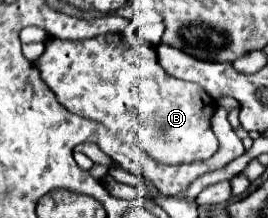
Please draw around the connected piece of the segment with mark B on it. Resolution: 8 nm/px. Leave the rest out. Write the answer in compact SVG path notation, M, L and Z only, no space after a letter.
M102 34L88 40L60 40L50 38L42 58L36 62L42 80L54 90L56 100L72 114L104 124L120 140L142 148L150 158L160 164L188 164L206 160L218 150L218 140L210 130L210 114L216 110L216 102L192 82L182 82L166 74L158 64L156 48L138 38L126 38L124 34Z

